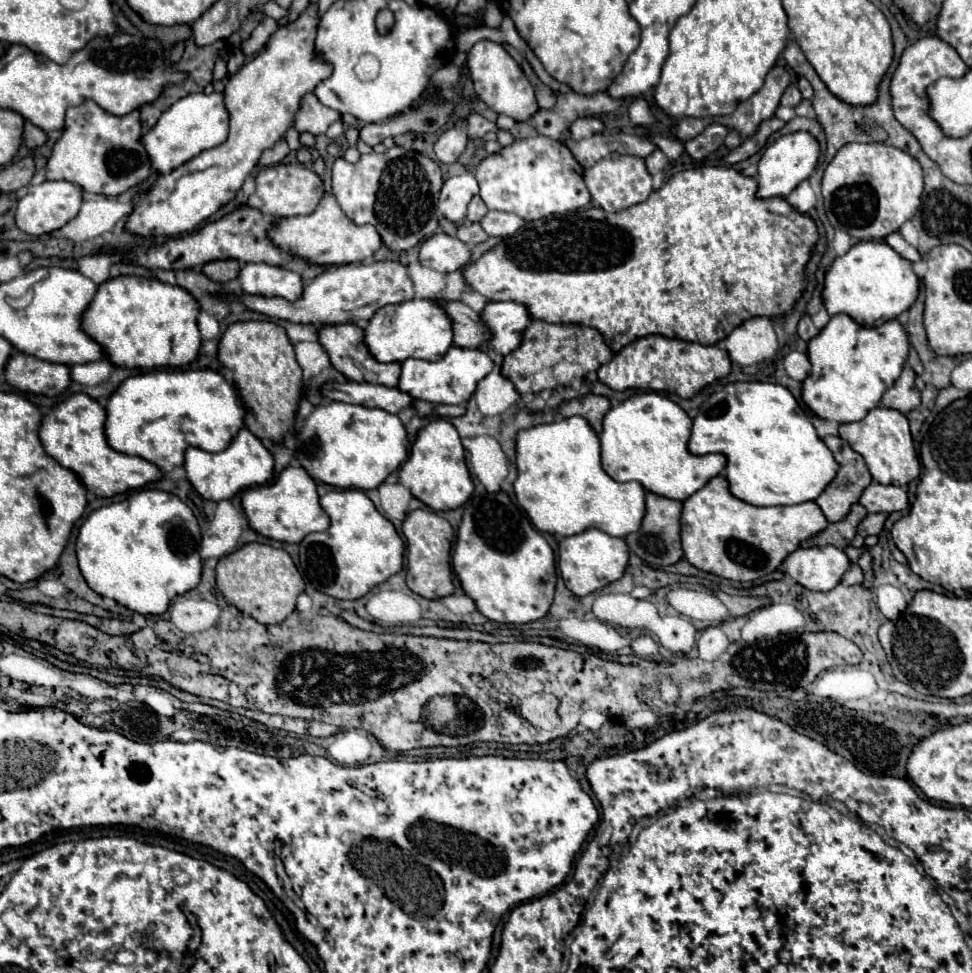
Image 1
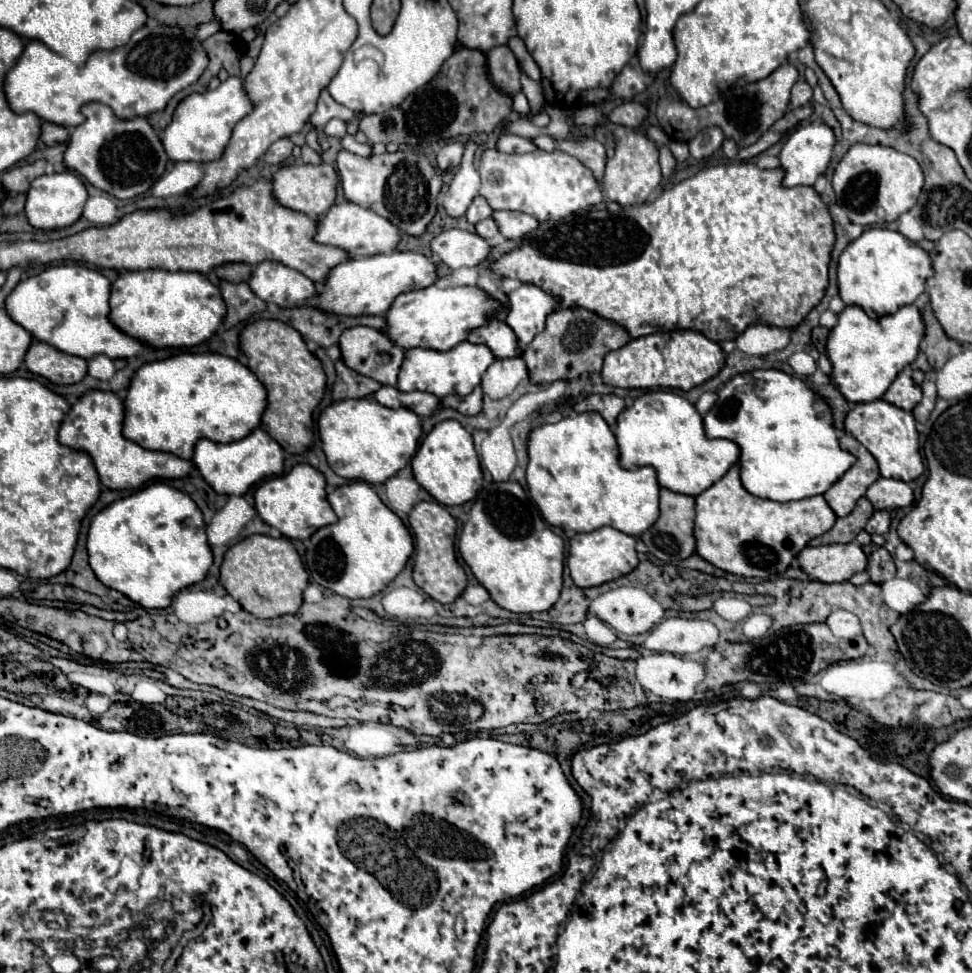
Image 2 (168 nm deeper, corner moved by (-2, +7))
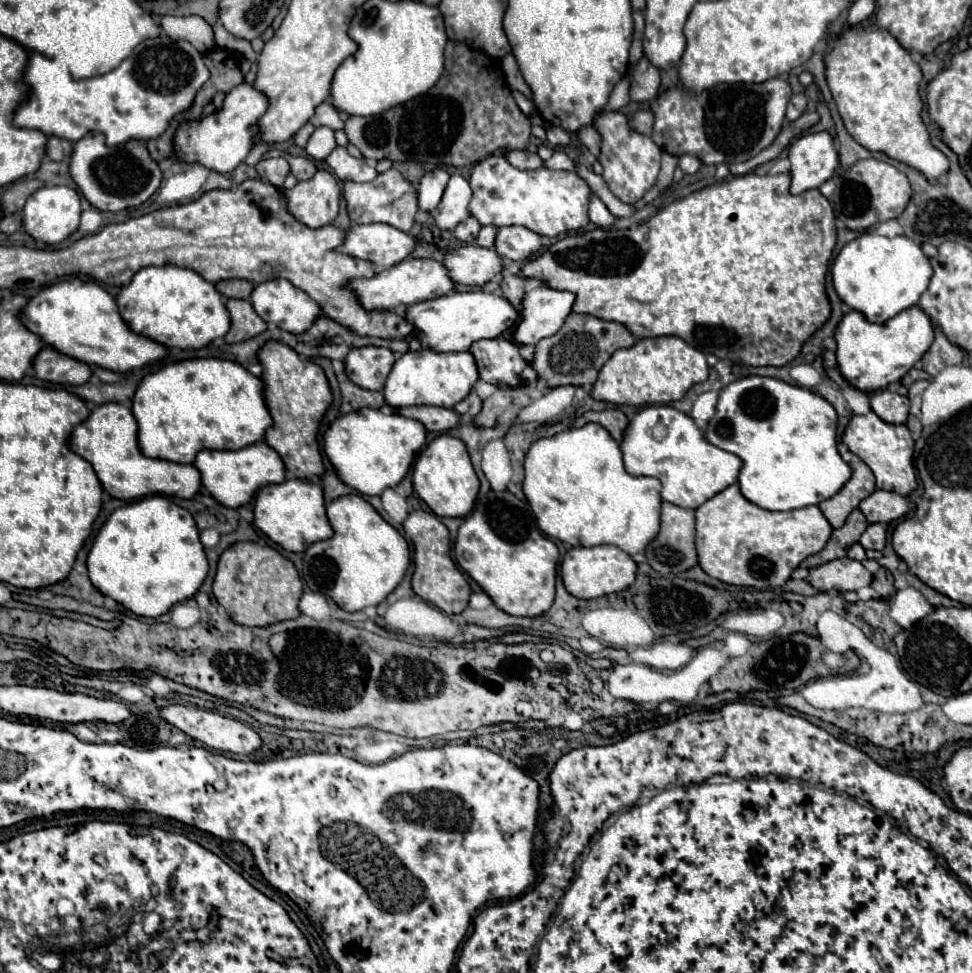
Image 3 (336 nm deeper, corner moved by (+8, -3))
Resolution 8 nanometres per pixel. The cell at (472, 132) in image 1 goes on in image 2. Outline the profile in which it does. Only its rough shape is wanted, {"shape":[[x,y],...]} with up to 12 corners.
{"shape":[[468,141],[460,169],[437,198],[450,217],[462,217],[478,195],[472,165],[476,143]]}

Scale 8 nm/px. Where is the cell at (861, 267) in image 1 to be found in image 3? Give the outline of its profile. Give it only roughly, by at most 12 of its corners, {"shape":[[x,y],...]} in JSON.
{"shape":[[862,233],[832,263],[840,299],[884,323],[918,303],[930,259]]}

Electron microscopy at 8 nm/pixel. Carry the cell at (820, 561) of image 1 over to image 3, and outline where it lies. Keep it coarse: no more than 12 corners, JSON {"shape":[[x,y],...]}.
{"shape":[[834,559],[810,569],[818,591],[858,591],[872,573],[854,559]]}

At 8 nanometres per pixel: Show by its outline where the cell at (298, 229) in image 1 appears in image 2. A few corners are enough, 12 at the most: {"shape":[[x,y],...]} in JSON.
{"shape":[[344,201],[318,217],[314,241],[352,259],[392,253],[388,219]]}

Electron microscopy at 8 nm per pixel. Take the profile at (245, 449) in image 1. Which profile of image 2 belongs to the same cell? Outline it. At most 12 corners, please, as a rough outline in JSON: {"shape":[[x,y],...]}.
{"shape":[[260,427],[234,443],[200,439],[192,463],[224,495],[284,469]]}

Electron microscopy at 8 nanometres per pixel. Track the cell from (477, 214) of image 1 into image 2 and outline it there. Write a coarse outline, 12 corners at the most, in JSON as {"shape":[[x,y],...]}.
{"shape":[[476,197],[466,211],[466,219],[474,225],[492,215],[486,199]]}

